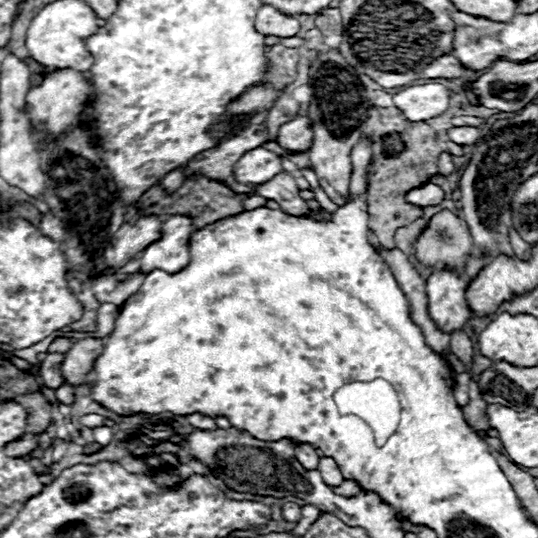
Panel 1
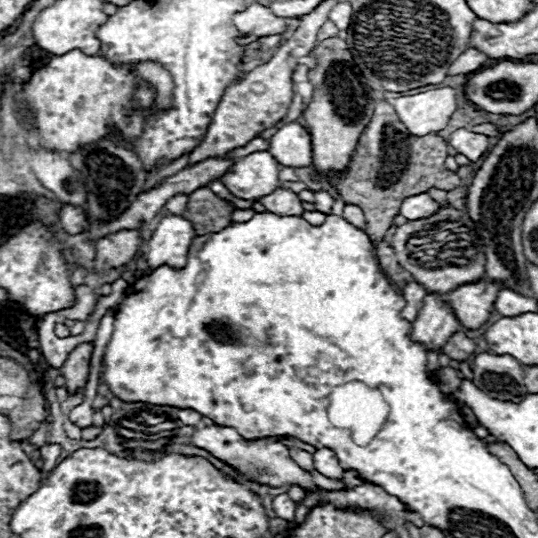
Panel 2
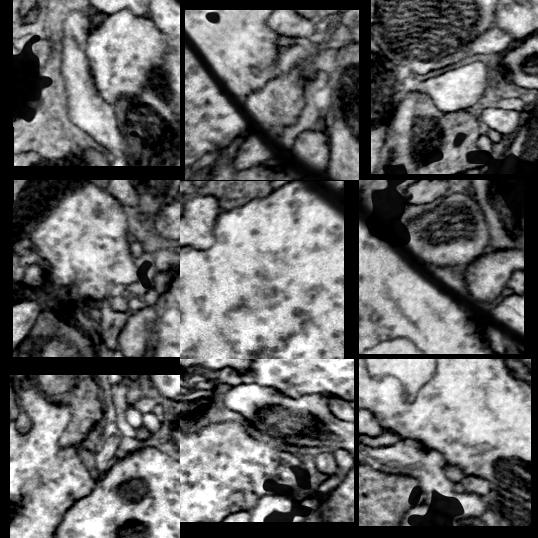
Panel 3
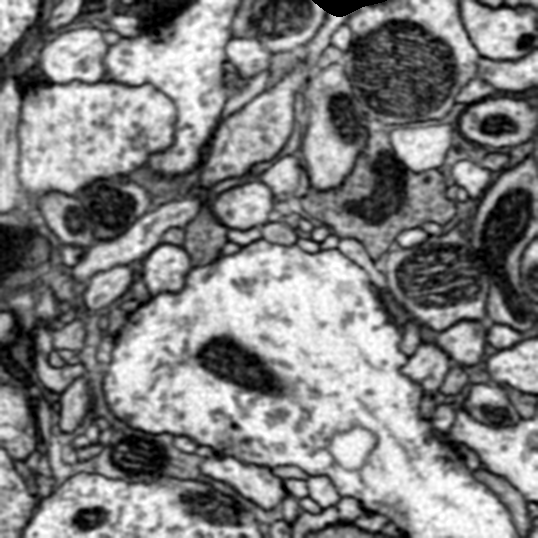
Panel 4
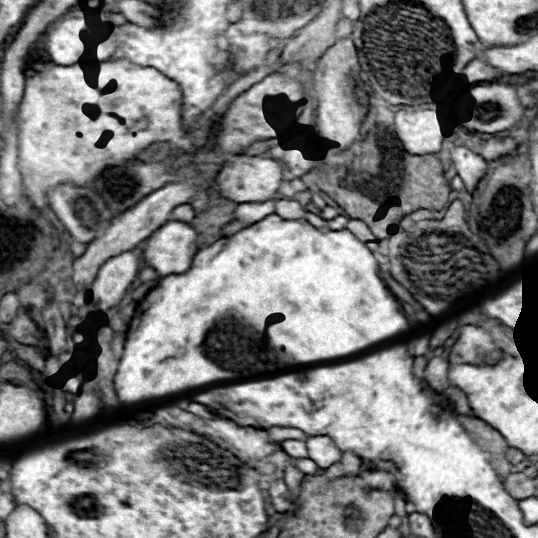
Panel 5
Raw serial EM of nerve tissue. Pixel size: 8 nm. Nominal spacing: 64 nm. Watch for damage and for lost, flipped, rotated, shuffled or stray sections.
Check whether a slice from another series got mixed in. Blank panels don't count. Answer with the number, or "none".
none

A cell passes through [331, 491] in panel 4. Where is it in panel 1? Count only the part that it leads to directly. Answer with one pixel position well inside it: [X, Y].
[332, 474]

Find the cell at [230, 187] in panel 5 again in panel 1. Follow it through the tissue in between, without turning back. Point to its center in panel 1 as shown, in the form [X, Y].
[259, 165]

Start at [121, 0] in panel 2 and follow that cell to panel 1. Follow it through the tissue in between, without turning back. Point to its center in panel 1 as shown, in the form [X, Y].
[104, 2]

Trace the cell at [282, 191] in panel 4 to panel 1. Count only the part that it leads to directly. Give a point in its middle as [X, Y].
[295, 135]

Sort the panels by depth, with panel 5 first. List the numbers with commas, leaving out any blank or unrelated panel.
5, 4, 2, 3, 1

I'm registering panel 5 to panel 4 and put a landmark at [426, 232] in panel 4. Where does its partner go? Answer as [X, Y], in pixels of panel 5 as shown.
[426, 217]

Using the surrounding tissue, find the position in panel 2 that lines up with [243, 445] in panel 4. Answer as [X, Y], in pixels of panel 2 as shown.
[246, 415]

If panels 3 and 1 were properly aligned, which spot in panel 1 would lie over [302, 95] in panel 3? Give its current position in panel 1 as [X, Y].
[280, 90]

